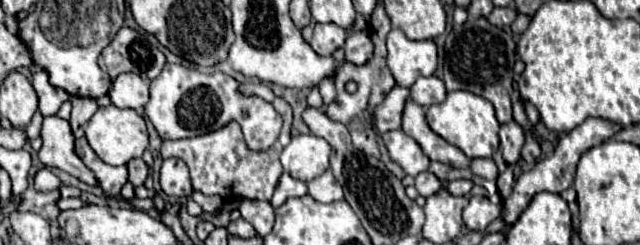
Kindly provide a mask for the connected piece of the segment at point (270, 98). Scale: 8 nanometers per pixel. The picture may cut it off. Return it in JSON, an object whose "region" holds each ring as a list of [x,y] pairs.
{"region":[[[244,82],[240,88],[238,88],[242,94],[250,94],[250,96],[260,96],[264,98],[266,102],[274,102],[276,96],[272,94],[272,90],[268,90],[264,84],[252,84],[252,82]]]}

